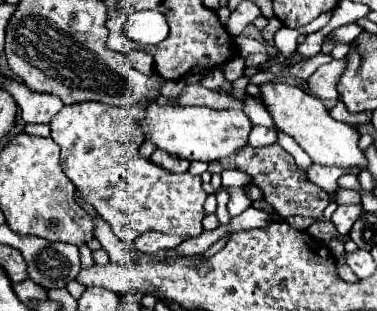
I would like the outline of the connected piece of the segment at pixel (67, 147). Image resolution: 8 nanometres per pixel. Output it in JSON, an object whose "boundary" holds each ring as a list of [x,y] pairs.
{"boundary":[[[78,102],[78,104],[64,106],[50,122],[52,128],[50,136],[62,148],[62,170],[74,182],[76,190],[80,190],[84,200],[90,202],[102,214],[102,218],[110,224],[112,232],[120,240],[132,242],[148,230],[198,236],[200,220],[204,218],[202,204],[206,200],[206,192],[202,188],[200,176],[192,176],[190,172],[170,174],[154,166],[150,160],[142,158],[138,154],[140,142],[132,138],[132,134],[136,134],[136,126],[132,126],[132,122],[134,120],[128,114],[128,108],[104,106],[100,102]]]}

